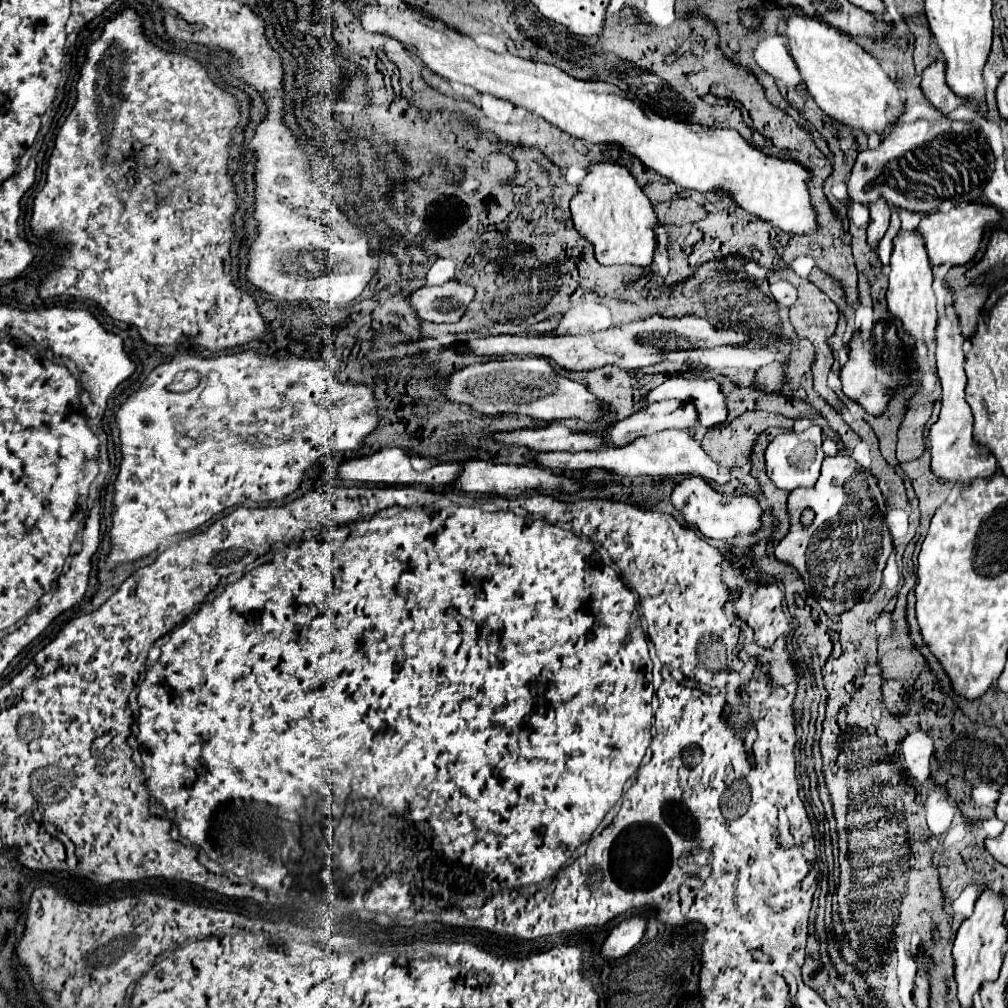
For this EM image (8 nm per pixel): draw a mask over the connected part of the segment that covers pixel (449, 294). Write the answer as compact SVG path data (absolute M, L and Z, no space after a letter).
M447 281L443 285L425 285L413 291L407 301L421 321L453 323L467 311L473 293L473 287L461 287L457 281Z

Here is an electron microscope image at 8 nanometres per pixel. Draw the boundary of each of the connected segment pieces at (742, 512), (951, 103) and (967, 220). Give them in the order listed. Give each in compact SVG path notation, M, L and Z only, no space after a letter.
M683 477L671 493L671 505L683 515L687 525L697 527L705 537L711 539L729 539L735 535L755 533L759 529L759 517L763 513L763 509L753 497L721 495L713 491L701 477Z
M937 59L935 63L931 63L923 75L921 75L921 91L925 95L925 99L937 107L945 117L949 117L949 113L961 105L961 99L951 93L949 85L945 85L945 63L941 59Z
M971 203L967 207L955 207L947 213L935 211L927 213L921 219L921 225L917 227L917 233L921 233L931 265L965 265L975 255L981 235L985 229L997 225L1001 219L999 211L985 203Z

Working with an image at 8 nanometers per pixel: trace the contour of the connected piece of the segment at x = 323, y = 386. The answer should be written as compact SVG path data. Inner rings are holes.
M243 351L233 355L219 355L213 359L201 359L195 355L175 355L169 363L159 365L149 373L145 383L139 387L135 395L131 395L117 413L117 425L121 431L121 465L119 475L115 481L115 513L113 513L113 527L111 527L111 553L107 555L109 567L115 567L125 561L135 561L139 557L145 557L161 545L165 537L187 533L197 527L201 527L205 521L209 521L213 515L223 511L225 507L237 507L243 503L261 503L271 499L281 499L289 493L293 493L303 477L303 471L315 463L321 455L331 455L337 451L353 451L363 443L363 437L371 433L377 427L377 409L375 409L375 397L369 387L357 385L357 383L339 383L335 377L335 371L329 369L327 363L315 361L315 359L299 359L299 357L287 357L287 359L275 359L265 357L255 351ZM185 371L197 371L199 373L199 385L191 391L173 393L167 391L169 383L177 377L177 373Z

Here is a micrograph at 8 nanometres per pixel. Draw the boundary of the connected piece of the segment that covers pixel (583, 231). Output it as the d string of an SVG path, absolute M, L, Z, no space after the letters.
M595 163L595 165L591 165L589 171L587 171L587 177L583 181L581 191L571 201L571 215L573 215L573 225L575 225L577 233L593 245L595 259L601 265L649 267L653 263L655 249L657 249L655 227L657 227L659 219L653 211L651 201L641 191L637 181L631 177L627 167L621 167L621 165L615 165L615 163Z

